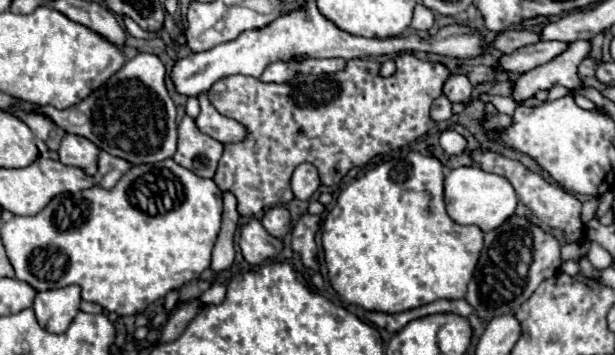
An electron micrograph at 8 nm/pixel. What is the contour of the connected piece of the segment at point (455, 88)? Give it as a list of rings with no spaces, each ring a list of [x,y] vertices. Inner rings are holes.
[[[452,72],[444,84],[444,94],[450,98],[450,102],[470,102],[470,80],[460,74]]]

